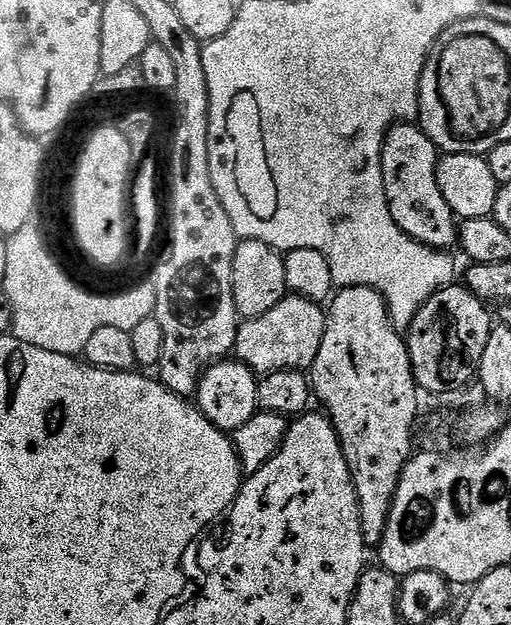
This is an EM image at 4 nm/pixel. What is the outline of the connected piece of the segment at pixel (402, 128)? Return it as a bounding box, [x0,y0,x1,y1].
[381,122,457,250]

